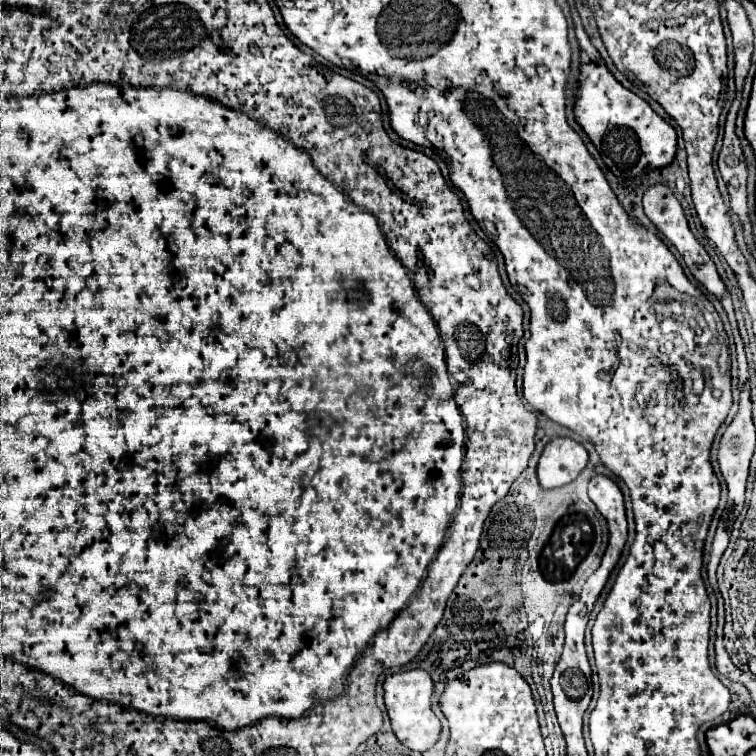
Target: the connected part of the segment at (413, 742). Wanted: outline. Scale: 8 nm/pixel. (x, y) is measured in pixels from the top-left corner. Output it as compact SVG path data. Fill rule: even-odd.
M424 670L398 672L398 674L388 676L384 682L384 702L386 702L390 722L392 722L392 730L398 736L398 740L410 750L424 752L432 748L440 738L442 726L432 710L432 692L434 692L432 678Z

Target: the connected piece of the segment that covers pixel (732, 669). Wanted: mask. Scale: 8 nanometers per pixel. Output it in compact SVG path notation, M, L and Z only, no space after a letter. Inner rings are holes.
M716 642L716 668L718 668L718 672L720 672L722 676L730 678L732 682L740 682L740 678L742 678L742 674L744 674L744 672L740 672L740 670L732 664L732 660L730 660L730 656L728 656L728 652L726 652L726 648L724 648L722 642Z

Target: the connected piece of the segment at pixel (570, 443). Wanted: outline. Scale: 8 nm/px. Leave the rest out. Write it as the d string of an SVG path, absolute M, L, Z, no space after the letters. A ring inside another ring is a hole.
M554 438L546 444L538 462L538 482L542 488L560 488L576 480L586 468L588 452L572 438Z

